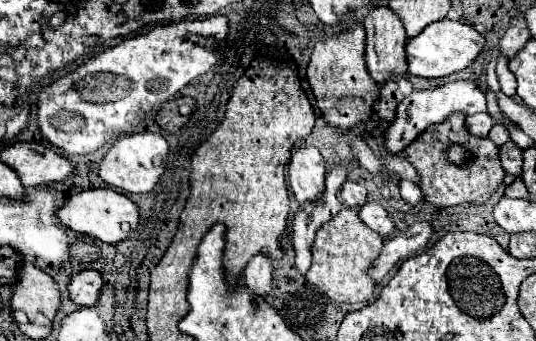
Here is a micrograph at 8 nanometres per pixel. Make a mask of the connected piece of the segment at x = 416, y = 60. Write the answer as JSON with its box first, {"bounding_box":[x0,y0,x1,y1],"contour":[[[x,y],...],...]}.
{"bounding_box":[407,22,487,78],"contour":[[[433,22],[427,26],[417,38],[407,40],[407,62],[409,62],[409,74],[423,76],[423,78],[443,78],[453,72],[465,70],[485,48],[487,40],[485,34],[475,30],[469,24],[463,22]]]}

